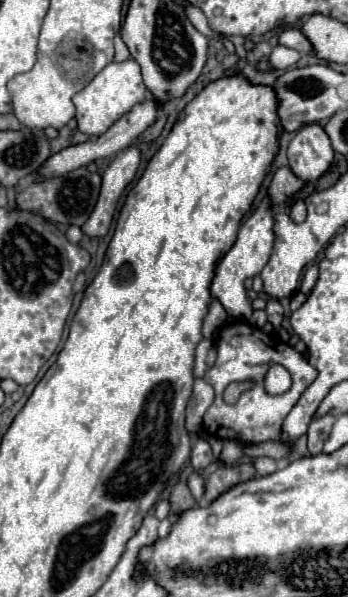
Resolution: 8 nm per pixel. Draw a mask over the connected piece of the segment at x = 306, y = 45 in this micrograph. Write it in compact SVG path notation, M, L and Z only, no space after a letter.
M292 27L292 29L286 29L282 35L280 35L280 45L284 45L284 47L290 47L290 49L296 49L296 51L300 51L300 53L312 53L314 51L314 47L312 47L312 43L304 37L304 33L300 31L300 29L296 29L296 27Z

